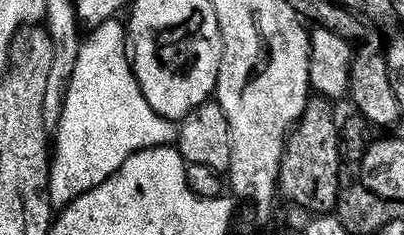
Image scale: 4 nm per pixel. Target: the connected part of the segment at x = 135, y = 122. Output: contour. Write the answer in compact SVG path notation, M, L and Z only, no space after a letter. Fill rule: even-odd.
M119 20L102 22L79 48L76 74L66 93L63 118L57 123L57 143L51 164L51 205L66 208L81 194L96 190L142 150L180 141L180 127L163 118L145 100L129 57L129 34Z

